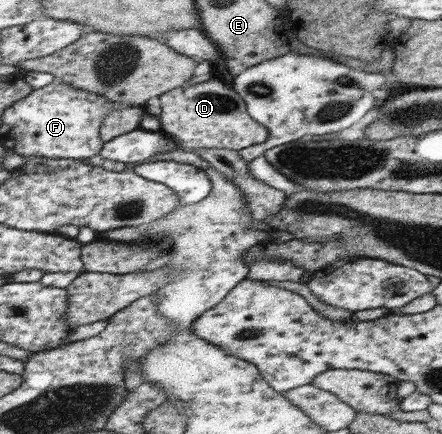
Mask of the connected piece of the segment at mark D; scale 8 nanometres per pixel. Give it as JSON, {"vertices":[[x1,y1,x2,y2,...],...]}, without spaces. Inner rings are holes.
{"vertices":[[216,78,196,84,184,84,158,97,160,102,160,131,173,135,182,142,182,149,228,149,239,151,247,146,260,144,269,137,269,130,262,123,246,114,245,100,235,90]]}

